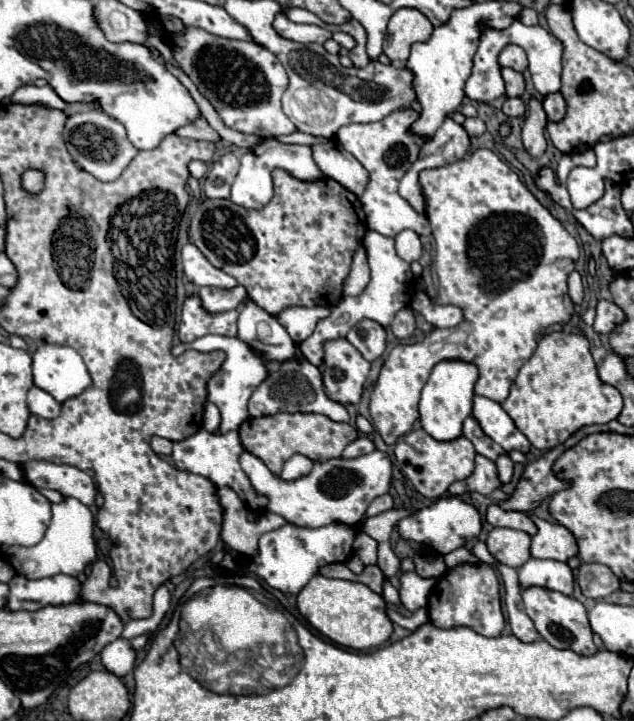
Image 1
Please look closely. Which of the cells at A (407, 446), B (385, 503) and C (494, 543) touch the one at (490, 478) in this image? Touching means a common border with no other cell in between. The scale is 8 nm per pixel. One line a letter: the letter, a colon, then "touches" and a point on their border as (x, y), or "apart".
A: touches (465, 477)
B: apart
C: apart

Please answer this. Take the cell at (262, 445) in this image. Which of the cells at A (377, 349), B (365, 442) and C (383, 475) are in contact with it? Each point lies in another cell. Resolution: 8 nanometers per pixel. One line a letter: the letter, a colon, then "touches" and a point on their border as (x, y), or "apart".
A: apart
B: touches (349, 443)
C: touches (262, 461)

